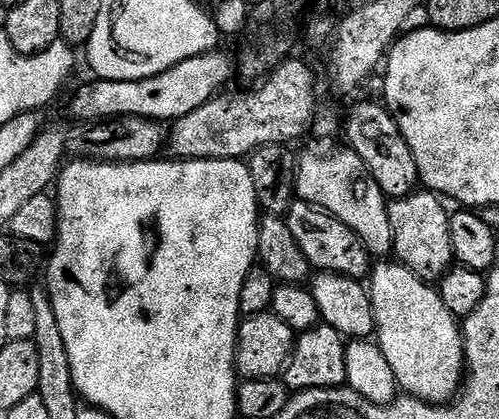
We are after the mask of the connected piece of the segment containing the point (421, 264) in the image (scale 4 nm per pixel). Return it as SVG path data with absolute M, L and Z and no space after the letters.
M425 189L418 190L405 199L394 199L389 203L389 216L393 230L393 255L396 262L411 269L411 273L426 281L444 279L455 266L449 224L451 211L444 205L446 206L436 194Z

